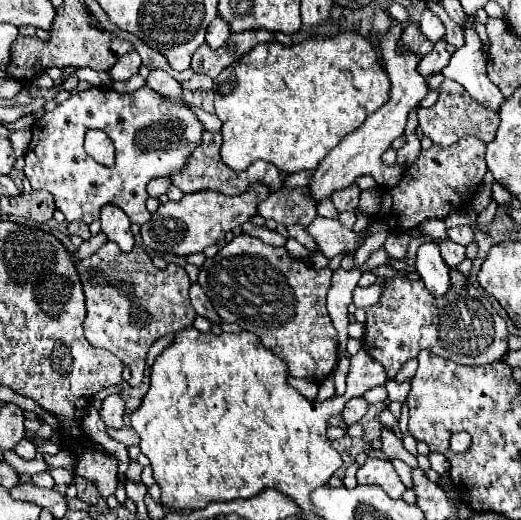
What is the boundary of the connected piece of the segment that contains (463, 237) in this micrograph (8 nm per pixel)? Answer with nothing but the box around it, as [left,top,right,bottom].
[448,225,474,245]

